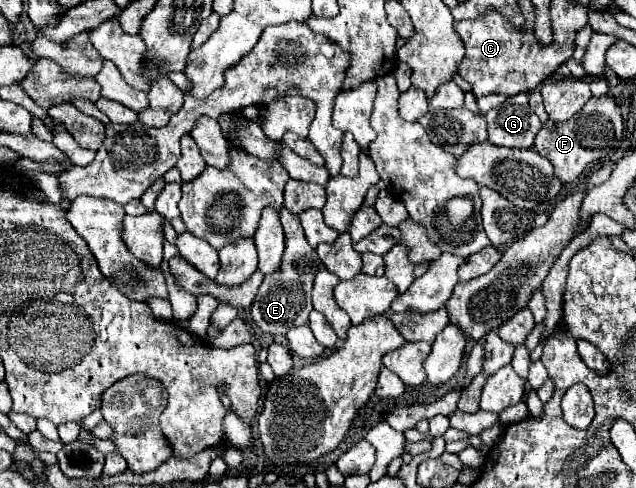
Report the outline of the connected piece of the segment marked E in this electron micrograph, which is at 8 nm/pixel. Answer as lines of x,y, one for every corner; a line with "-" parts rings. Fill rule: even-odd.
285,206
279,210
279,220
285,230
285,252
283,252
283,262
279,268
277,278
283,280
279,284
261,284
259,292
251,304
251,316
253,322
267,334
285,334
293,326
307,324
309,312
313,310
311,306
311,288
313,288
313,278
319,268
319,258
315,248
311,248
305,240
303,228
299,224
299,218
293,216

